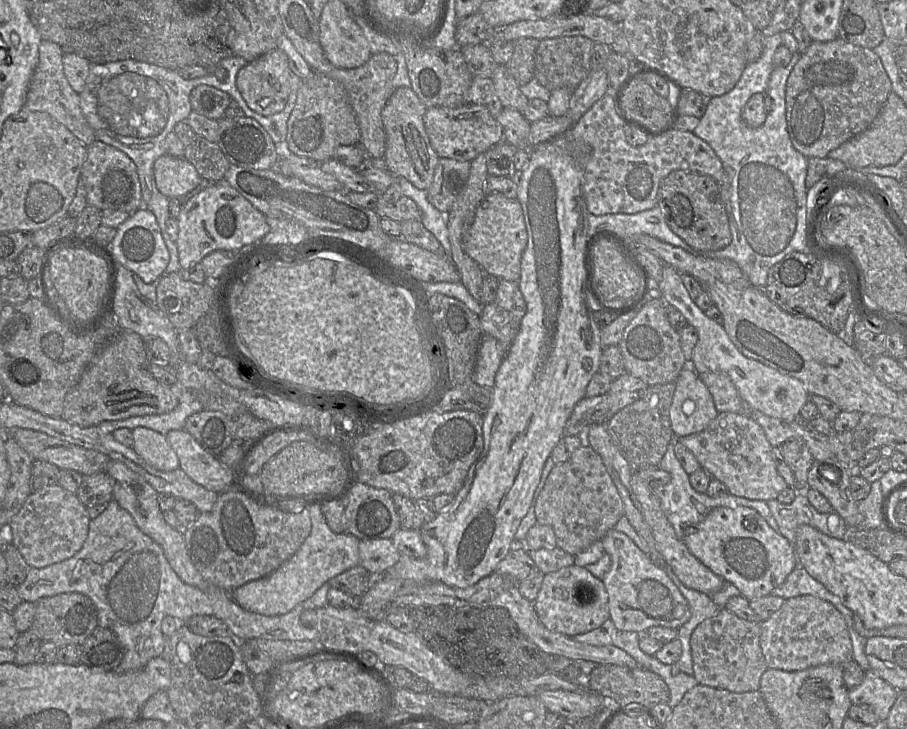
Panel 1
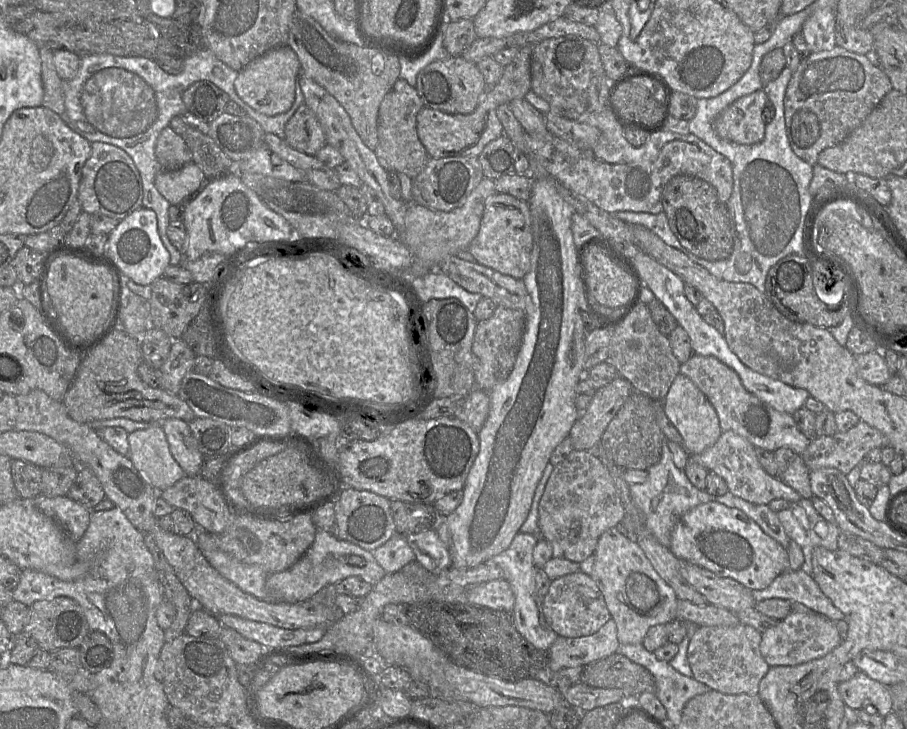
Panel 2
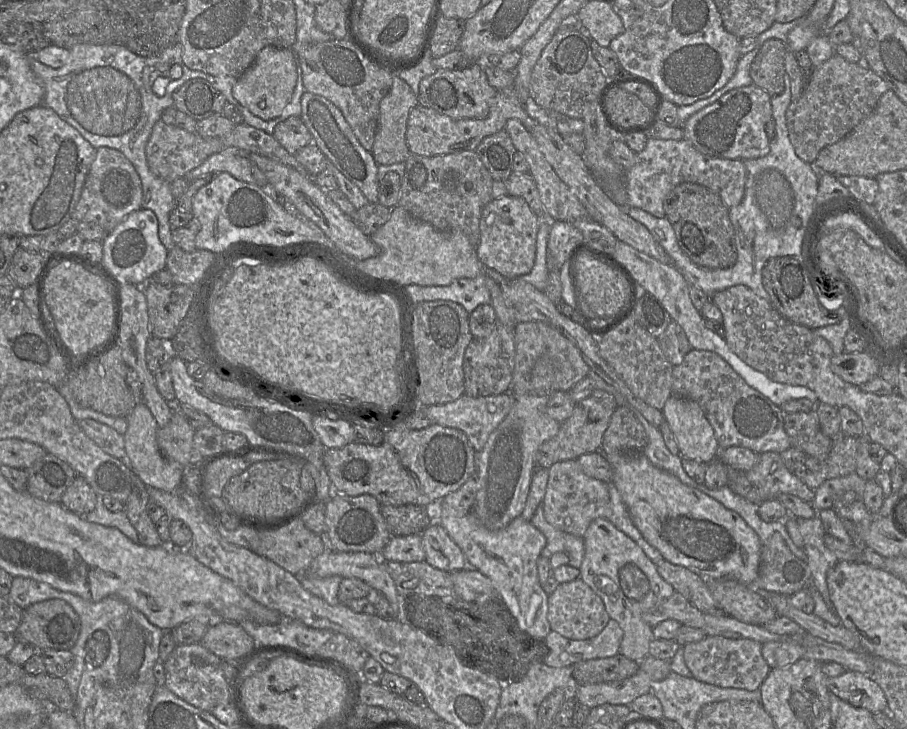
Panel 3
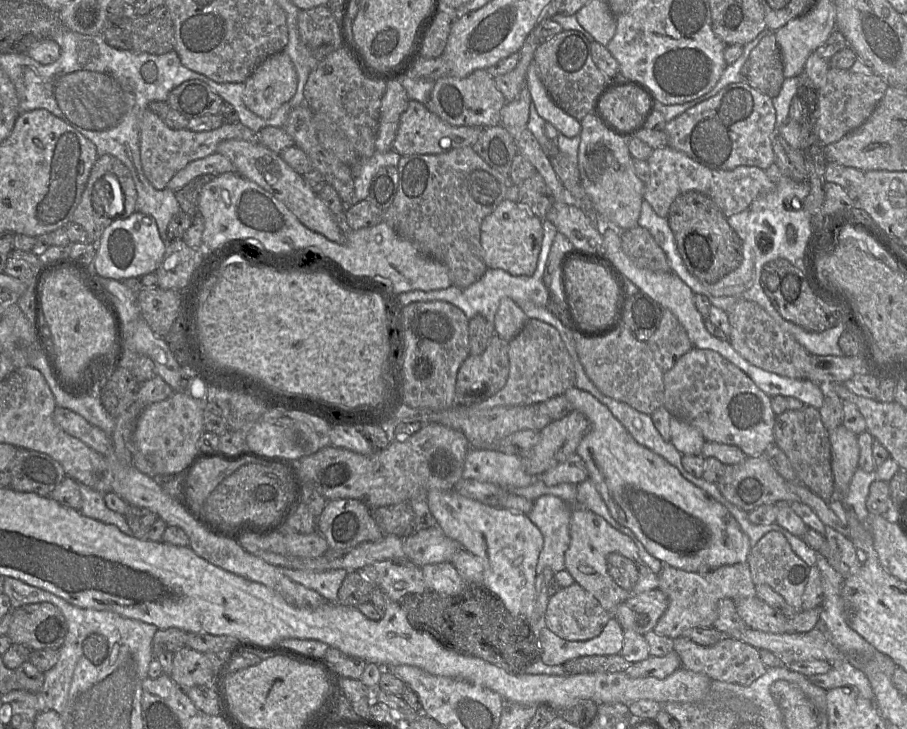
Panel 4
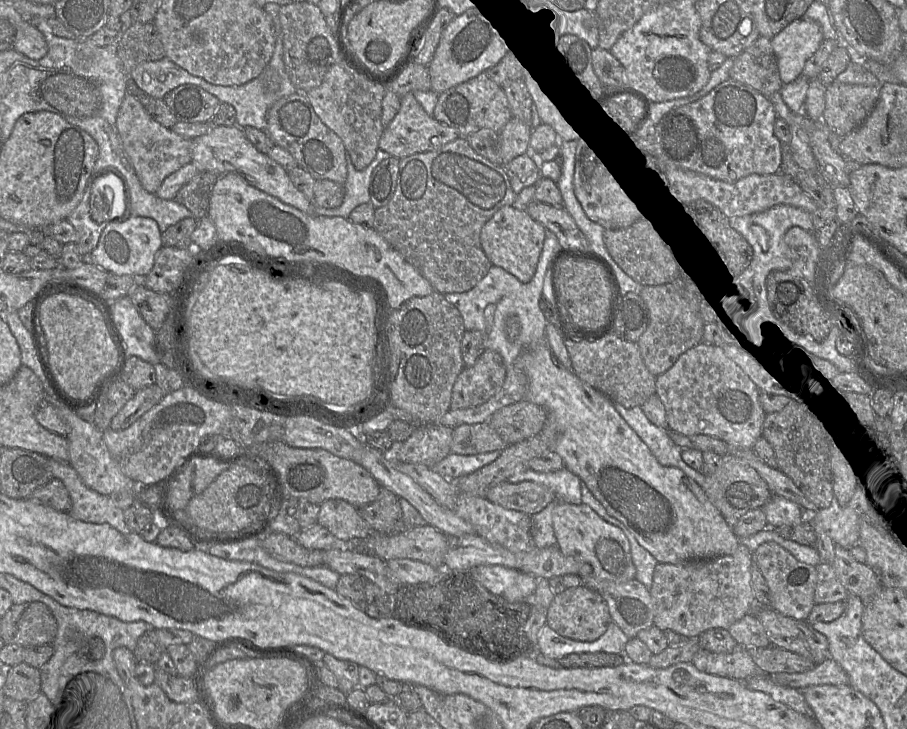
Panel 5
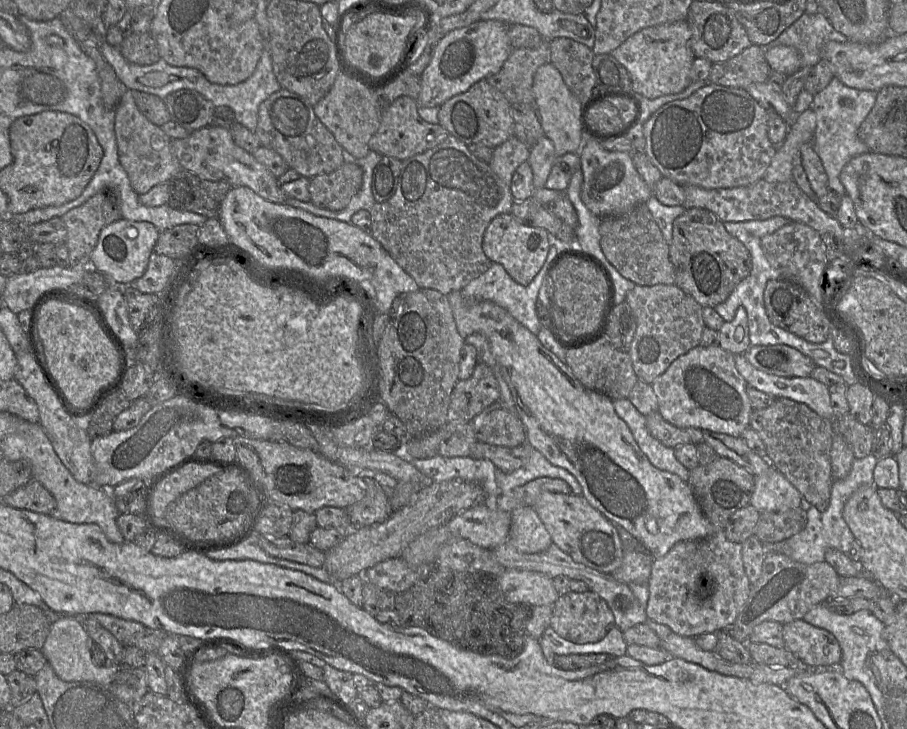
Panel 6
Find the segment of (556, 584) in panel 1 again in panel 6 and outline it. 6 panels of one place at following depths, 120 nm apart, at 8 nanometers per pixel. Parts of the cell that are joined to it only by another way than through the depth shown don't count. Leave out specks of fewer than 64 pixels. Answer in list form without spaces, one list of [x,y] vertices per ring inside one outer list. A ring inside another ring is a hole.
[[[569,591],[566,595],[559,596],[553,605],[549,627],[564,640],[574,644],[591,644],[601,641],[615,627],[615,619],[607,603],[596,593]]]

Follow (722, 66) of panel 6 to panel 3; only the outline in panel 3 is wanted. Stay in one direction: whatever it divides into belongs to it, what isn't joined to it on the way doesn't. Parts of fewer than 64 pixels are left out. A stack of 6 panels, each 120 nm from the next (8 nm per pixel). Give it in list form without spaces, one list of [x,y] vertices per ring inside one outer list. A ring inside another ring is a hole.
[[[778,39],[765,41],[750,66],[753,85],[770,96],[784,91],[786,44]]]

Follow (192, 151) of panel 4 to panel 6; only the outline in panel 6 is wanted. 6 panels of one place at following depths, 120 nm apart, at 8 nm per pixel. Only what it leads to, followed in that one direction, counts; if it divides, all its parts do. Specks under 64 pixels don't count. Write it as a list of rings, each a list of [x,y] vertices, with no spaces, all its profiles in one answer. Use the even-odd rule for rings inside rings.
[[[124,89],[115,109],[115,135],[119,161],[127,172],[134,191],[142,195],[154,186],[170,181],[182,170],[182,166],[172,151],[172,139],[139,111],[132,91],[135,90]]]

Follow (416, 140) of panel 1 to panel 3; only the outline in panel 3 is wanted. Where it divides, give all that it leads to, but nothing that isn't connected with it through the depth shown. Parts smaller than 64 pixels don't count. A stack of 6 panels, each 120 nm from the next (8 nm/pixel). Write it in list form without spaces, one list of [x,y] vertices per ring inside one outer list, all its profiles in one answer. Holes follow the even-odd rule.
[[[397,75],[379,105],[378,125],[372,155],[378,165],[406,162],[411,156],[406,143],[410,111],[419,104],[417,95]]]

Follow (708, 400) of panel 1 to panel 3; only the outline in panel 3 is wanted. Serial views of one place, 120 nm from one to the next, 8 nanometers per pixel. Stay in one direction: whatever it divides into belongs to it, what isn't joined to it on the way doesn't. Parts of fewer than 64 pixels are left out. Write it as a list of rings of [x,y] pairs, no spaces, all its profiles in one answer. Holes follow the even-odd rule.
[[[672,394],[662,413],[683,458],[706,464],[717,458],[719,443],[698,403]]]

